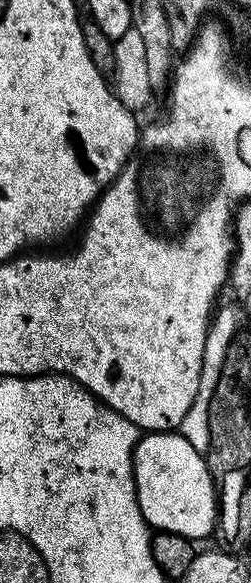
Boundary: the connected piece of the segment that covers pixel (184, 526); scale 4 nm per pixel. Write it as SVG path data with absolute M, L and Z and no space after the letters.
M147 432L135 445L135 491L137 504L141 508L141 516L145 516L148 527L152 531L173 532L177 536L185 536L192 540L207 538L217 530L217 495L212 482L210 468L204 455L189 444L178 432Z

